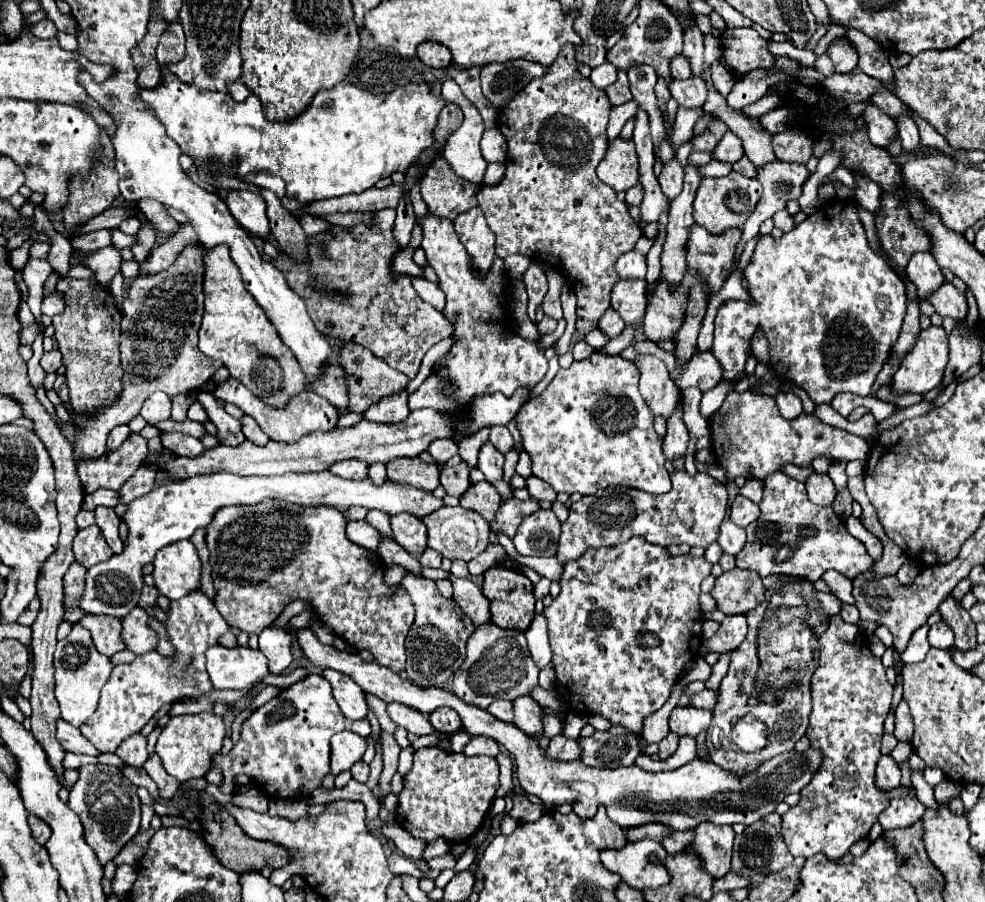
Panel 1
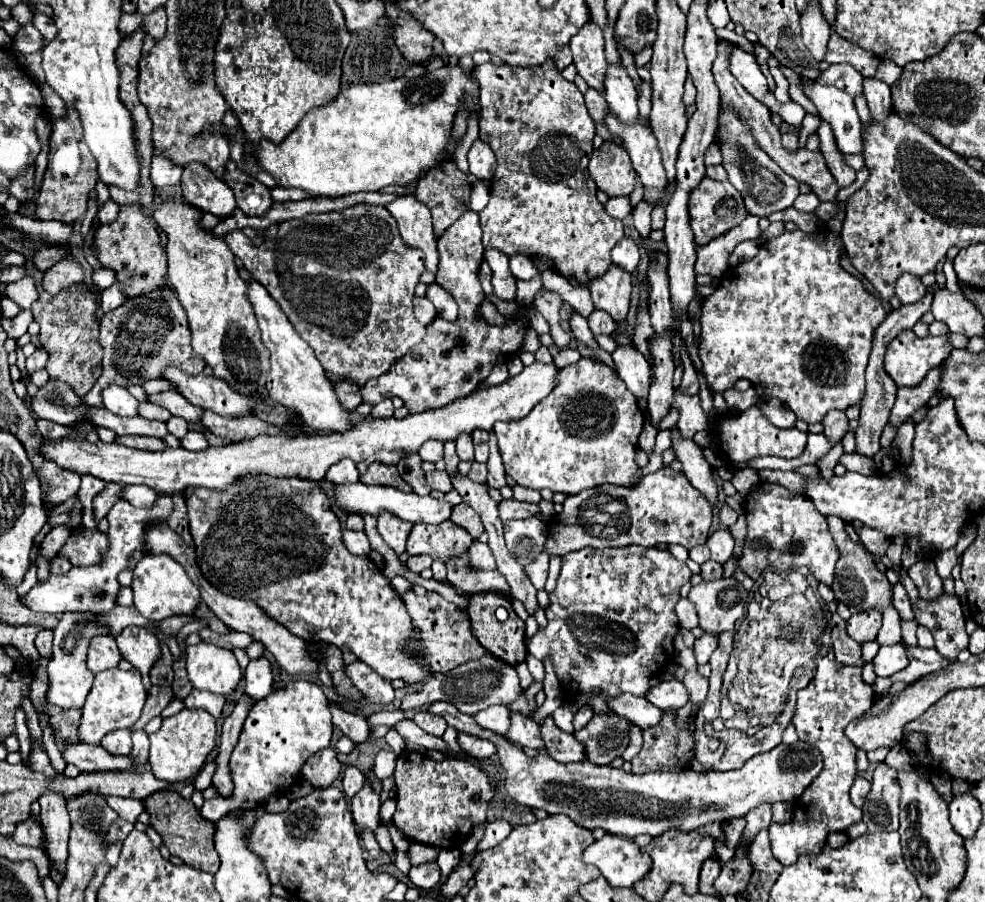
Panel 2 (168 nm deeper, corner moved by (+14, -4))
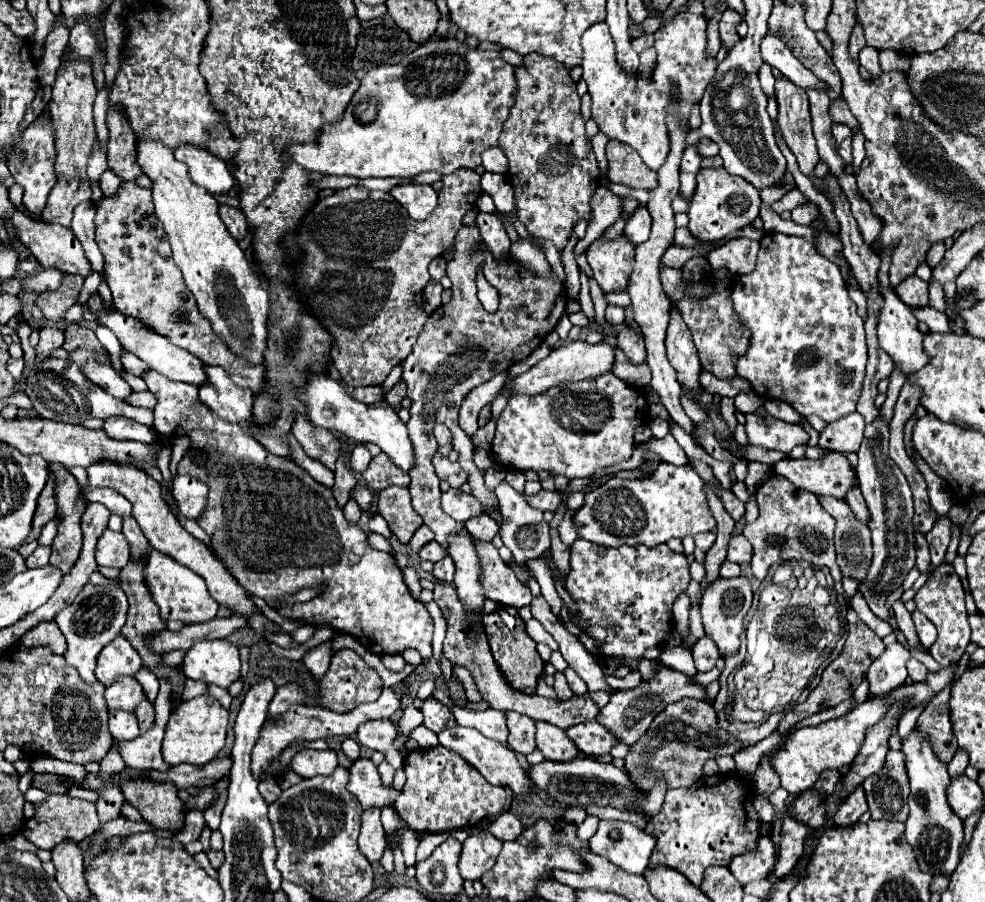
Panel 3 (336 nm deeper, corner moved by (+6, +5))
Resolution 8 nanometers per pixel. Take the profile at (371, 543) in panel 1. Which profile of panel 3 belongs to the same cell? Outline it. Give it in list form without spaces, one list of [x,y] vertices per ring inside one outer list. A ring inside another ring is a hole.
[[[367,532],[367,542],[369,542],[375,550],[383,550],[383,552],[389,552],[389,550],[391,550],[389,540],[383,538],[383,536],[377,534],[377,532]]]

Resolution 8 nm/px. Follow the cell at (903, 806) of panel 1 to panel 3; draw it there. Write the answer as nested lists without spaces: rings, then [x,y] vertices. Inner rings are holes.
[[[889,752],[887,760],[885,760],[885,766],[879,772],[875,772],[873,776],[865,778],[863,788],[865,788],[869,812],[871,812],[873,818],[905,822],[905,816],[907,816],[905,800],[909,796],[909,778],[907,778],[907,772],[905,772],[905,756],[903,756],[903,752]]]

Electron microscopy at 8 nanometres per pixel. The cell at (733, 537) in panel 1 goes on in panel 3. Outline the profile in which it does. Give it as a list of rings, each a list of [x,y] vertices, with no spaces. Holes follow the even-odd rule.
[[[743,534],[731,536],[729,548],[727,548],[727,560],[729,562],[749,562],[751,556],[753,556],[753,548],[745,540],[745,536]]]

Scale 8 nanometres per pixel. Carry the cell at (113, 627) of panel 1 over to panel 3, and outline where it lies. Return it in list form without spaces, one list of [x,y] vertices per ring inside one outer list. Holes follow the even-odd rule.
[[[119,634],[101,650],[97,658],[95,676],[101,684],[111,684],[121,674],[135,676],[139,666],[141,666],[139,652],[129,644],[129,640],[123,634]]]

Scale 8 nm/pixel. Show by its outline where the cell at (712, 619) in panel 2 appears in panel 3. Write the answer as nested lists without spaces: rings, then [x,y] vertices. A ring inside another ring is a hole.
[[[745,576],[717,578],[717,580],[713,580],[713,584],[709,584],[705,588],[703,600],[701,600],[703,626],[705,626],[705,634],[711,636],[713,642],[717,644],[721,656],[727,656],[729,652],[739,650],[739,636],[743,632],[743,618],[745,618],[747,610],[751,608],[751,600],[753,600],[753,590],[751,590],[751,582]]]

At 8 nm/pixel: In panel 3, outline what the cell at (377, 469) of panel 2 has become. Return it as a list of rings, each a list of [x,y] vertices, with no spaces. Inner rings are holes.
[[[383,452],[371,460],[369,468],[361,476],[367,482],[367,486],[377,492],[381,492],[389,486],[407,486],[409,484],[409,474],[403,472],[401,468],[393,466],[389,456],[385,456]]]

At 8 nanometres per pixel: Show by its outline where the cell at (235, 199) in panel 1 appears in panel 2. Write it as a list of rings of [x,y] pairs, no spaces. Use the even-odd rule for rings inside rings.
[[[189,163],[183,167],[181,191],[183,197],[203,213],[211,213],[223,219],[235,209],[233,191],[201,163]]]

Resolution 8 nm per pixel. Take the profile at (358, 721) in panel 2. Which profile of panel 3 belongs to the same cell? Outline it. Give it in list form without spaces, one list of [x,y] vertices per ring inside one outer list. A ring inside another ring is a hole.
[[[367,720],[357,730],[359,744],[383,752],[391,766],[403,768],[403,758],[393,748],[395,736],[397,736],[397,726],[393,726],[391,720]]]

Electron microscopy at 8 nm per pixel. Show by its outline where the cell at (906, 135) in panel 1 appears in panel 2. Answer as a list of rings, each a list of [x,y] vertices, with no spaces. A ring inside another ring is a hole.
[[[871,77],[871,79],[863,79],[863,95],[867,99],[869,111],[877,121],[885,121],[885,117],[889,117],[889,109],[891,109],[891,91],[889,85]]]

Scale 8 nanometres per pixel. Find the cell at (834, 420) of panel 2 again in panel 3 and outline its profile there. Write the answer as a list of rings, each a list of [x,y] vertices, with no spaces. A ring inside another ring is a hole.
[[[859,412],[845,414],[841,420],[827,424],[827,428],[819,436],[819,446],[837,452],[857,452],[863,440],[863,428],[865,420]]]

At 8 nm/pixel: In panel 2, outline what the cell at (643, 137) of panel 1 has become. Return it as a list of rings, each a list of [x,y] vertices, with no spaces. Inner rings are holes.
[[[621,63],[609,65],[605,73],[605,93],[607,93],[607,103],[609,107],[617,113],[617,117],[623,123],[633,123],[637,119],[637,91],[635,83],[625,71]]]

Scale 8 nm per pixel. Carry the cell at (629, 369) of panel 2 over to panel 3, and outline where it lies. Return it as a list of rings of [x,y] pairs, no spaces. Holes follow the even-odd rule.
[[[623,328],[617,334],[617,344],[619,348],[625,352],[625,356],[633,362],[633,364],[643,364],[647,360],[647,350],[643,344],[643,336],[631,328]]]

